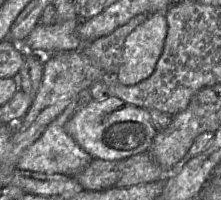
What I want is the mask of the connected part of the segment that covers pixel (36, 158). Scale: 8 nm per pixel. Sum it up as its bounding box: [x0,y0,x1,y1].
[16,88,93,176]

